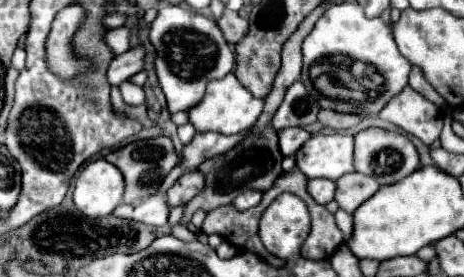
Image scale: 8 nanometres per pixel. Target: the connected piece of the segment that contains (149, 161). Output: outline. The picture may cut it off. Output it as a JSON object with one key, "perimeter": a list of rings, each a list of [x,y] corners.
{"perimeter":[[[155,137],[155,139],[143,139],[143,141],[129,143],[117,151],[107,153],[105,159],[109,163],[117,165],[121,169],[121,173],[125,175],[123,203],[139,203],[139,201],[151,197],[157,191],[161,179],[179,163],[179,155],[169,137]]]}

